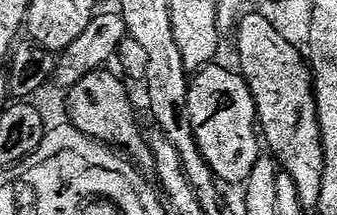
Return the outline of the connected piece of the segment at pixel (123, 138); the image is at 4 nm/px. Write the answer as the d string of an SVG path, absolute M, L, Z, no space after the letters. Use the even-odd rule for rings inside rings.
M103 69L96 73L88 73L84 81L69 88L67 95L70 96L66 99L66 111L70 114L69 126L84 133L90 139L96 140L102 146L121 153L143 175L153 176L156 161L150 152L147 136L145 134L142 136L142 131L138 128L137 121L134 120L134 103L130 100L129 89L125 87L127 84L117 74L116 76L109 75L108 72L109 70Z

